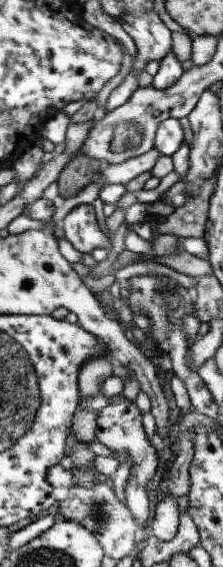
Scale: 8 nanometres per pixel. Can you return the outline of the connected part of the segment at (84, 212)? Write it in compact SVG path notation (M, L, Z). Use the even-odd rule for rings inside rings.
M90 203L79 204L63 219L60 231L77 250L92 253L96 247L112 249L111 238L102 231L96 207Z

